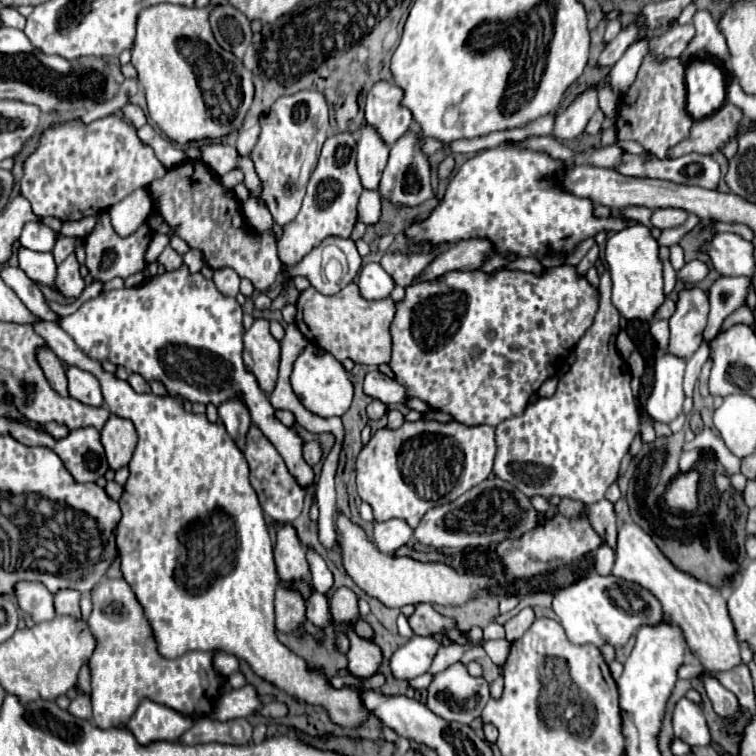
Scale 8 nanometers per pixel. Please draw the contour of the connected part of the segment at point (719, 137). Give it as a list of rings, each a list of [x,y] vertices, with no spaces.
[[[727,101],[711,117],[703,117],[695,121],[691,129],[691,137],[683,139],[673,149],[669,149],[667,157],[681,157],[693,151],[703,155],[713,155],[721,151],[733,137],[737,137],[741,119],[743,119],[743,111]]]

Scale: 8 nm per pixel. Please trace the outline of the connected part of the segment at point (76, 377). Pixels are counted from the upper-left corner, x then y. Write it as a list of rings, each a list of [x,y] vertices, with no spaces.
[[[67,367],[67,381],[69,381],[69,395],[85,405],[99,407],[103,405],[103,395],[101,395],[101,385],[99,379],[93,373],[87,373],[79,367]]]

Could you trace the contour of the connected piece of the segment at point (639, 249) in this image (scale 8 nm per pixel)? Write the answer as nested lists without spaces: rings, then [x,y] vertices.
[[[633,223],[627,225],[625,229],[621,229],[619,233],[611,235],[607,239],[607,247],[605,247],[605,261],[611,273],[611,281],[613,281],[613,305],[619,309],[619,313],[627,319],[643,319],[643,321],[651,321],[653,313],[657,311],[657,307],[663,303],[665,295],[663,295],[663,265],[659,259],[659,243],[657,239],[651,235],[651,229],[647,225],[641,223]]]

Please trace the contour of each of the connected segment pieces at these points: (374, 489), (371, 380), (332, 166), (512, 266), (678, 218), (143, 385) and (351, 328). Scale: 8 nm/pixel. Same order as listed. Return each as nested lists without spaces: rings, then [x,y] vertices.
[[[405,421],[399,429],[379,429],[371,437],[371,441],[361,449],[357,457],[357,491],[363,501],[373,507],[373,515],[377,523],[389,519],[405,519],[421,521],[421,517],[437,505],[449,503],[487,479],[493,471],[495,457],[495,429],[489,425],[459,425],[457,421],[439,423],[439,421]]]
[[[371,371],[365,377],[365,393],[375,397],[375,399],[381,399],[387,405],[405,403],[407,401],[407,393],[405,393],[403,385],[399,385],[393,379],[389,379],[381,371]]]
[[[337,133],[323,145],[319,163],[309,179],[307,193],[297,217],[283,227],[277,249],[283,265],[297,265],[311,249],[315,249],[325,237],[339,235],[349,237],[357,221],[357,201],[363,187],[357,175],[357,145],[351,133]]]
[[[534,257],[518,258],[502,266],[507,270],[521,270],[525,272],[532,272],[540,275],[544,267],[540,261]]]
[[[655,209],[651,223],[657,229],[671,229],[671,227],[679,227],[687,221],[689,213],[683,213],[683,209]]]
[[[133,373],[133,375],[129,375],[129,385],[137,391],[137,393],[151,393],[151,387],[149,387],[149,383],[141,377],[141,375],[137,375],[137,373]]]
[[[357,283],[347,285],[337,295],[323,295],[315,287],[301,291],[297,299],[295,325],[313,345],[333,353],[339,361],[353,359],[355,363],[383,365],[391,361],[391,321],[395,319],[393,299],[367,301],[361,297]]]

